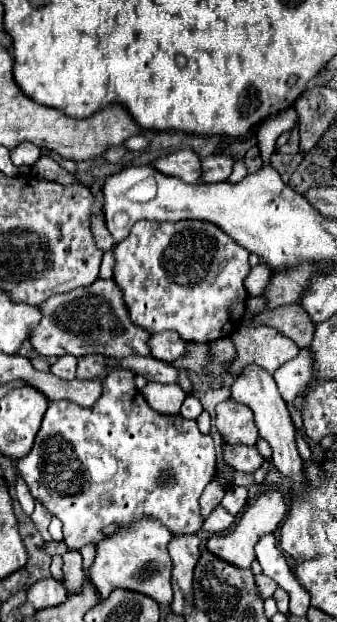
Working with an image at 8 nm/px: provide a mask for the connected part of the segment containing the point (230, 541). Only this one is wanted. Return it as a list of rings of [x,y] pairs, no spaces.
[[[268,490],[264,492],[254,504],[248,506],[248,510],[238,518],[236,526],[228,532],[228,534],[220,534],[220,536],[210,536],[206,542],[208,552],[212,552],[214,556],[218,556],[220,560],[236,566],[236,568],[250,568],[252,562],[256,560],[256,552],[254,546],[256,542],[264,536],[270,534],[278,528],[278,524],[282,522],[282,518],[286,516],[286,504],[284,504],[284,496],[278,490]]]

